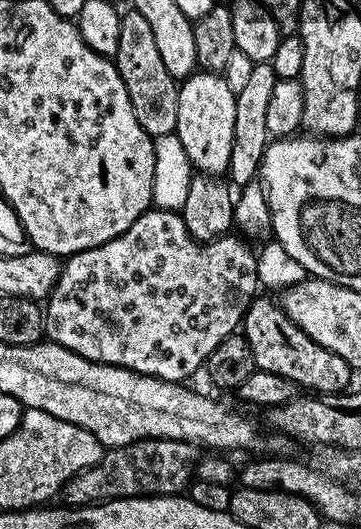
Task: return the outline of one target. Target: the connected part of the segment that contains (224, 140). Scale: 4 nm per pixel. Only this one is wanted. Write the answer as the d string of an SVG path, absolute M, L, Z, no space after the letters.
M197 70L179 84L177 126L174 133L181 138L181 146L185 146L185 154L189 154L189 162L196 173L223 176L230 169L233 118L237 118L235 95L223 81L222 75Z

